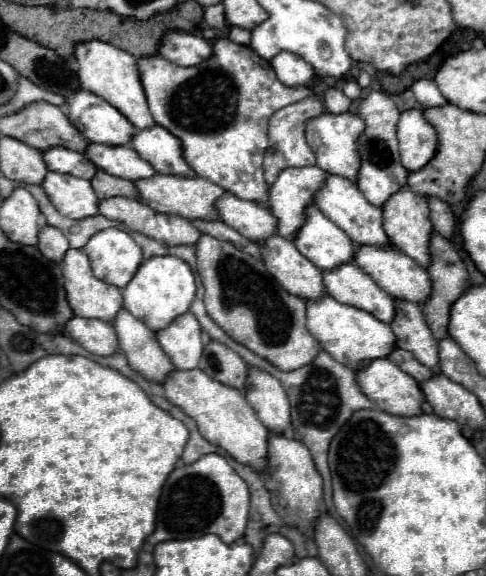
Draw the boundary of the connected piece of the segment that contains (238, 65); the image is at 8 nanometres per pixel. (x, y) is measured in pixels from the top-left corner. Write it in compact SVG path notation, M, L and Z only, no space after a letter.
M226 37L214 43L214 57L196 67L178 67L160 55L142 57L138 65L156 125L180 137L184 157L198 177L224 187L238 199L268 205L270 187L262 175L268 119L278 109L316 93L308 87L288 89L278 81L268 61Z

